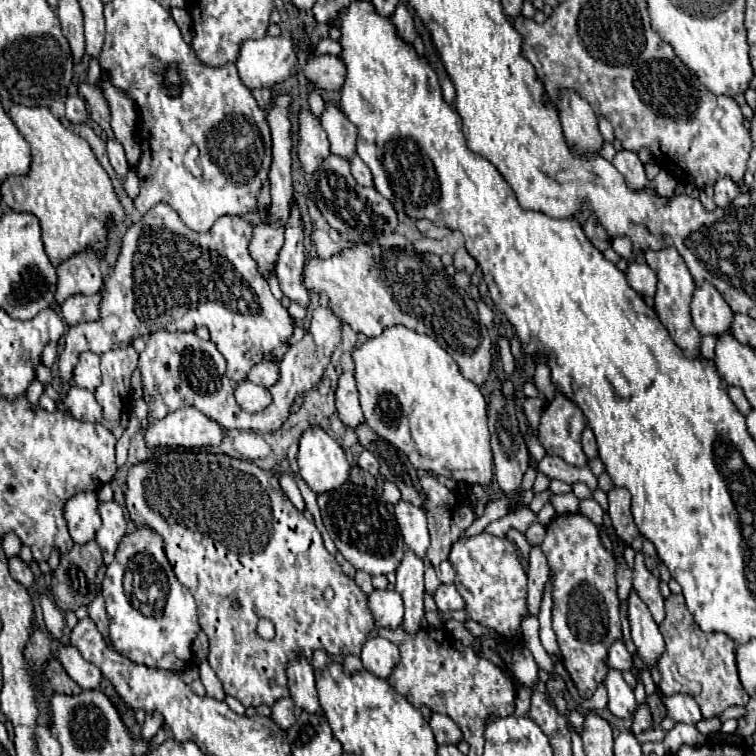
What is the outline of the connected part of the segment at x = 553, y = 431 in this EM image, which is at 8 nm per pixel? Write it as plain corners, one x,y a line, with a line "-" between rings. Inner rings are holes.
557,392
539,420
539,442
551,456
563,458
567,464
585,466
589,460
581,450
581,432
587,418
581,408
565,394

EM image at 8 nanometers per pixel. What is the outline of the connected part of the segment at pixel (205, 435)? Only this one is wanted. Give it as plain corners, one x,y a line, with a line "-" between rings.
181,408
167,414
163,420
153,422
147,430
147,446
219,446
225,436
225,428
199,410

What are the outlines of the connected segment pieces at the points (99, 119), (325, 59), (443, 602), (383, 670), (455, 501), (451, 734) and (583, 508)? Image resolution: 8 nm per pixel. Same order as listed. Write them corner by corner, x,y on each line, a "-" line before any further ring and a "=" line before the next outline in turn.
81,82
77,86
79,90
79,96
85,98
87,102
87,110
89,110
89,116
107,132
109,138
113,138
113,130
109,126
109,120
111,120
111,112
109,112
109,106
107,106
107,100
105,96
101,94
101,88
99,86
91,86
87,82
=
317,56
305,62
305,76
315,88
341,90
345,84
345,62
341,56
=
441,584
435,594
433,600
437,604
439,610
463,610
465,608
465,600
461,598
461,594
455,590
455,584
=
373,636
363,644
361,660
371,674
377,674
379,678
387,678
399,662
399,650
387,638
=
422,475
419,478
419,484
426,496
425,512
427,522
429,522
429,534
431,534
431,546
427,550
427,560
433,566
439,566
439,562
449,558
449,550
451,550
453,542
457,542
459,536
465,532
465,528
471,526
471,522
475,520
475,514
467,500
465,502
459,500
456,494
449,488
445,488
435,476
=
433,714
429,724
435,734
437,744
455,744
457,746
463,740
459,726
447,714
=
594,499
580,500
579,511
587,516
595,526
600,527
603,524
604,511

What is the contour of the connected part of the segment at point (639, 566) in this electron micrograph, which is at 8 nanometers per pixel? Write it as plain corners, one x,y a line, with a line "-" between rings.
643,552
635,554
635,568
633,568
633,590
639,594
639,598
647,604
649,612
653,614
655,622
661,624
665,618
665,608
663,608
663,596
659,590
657,578
645,568
643,564

